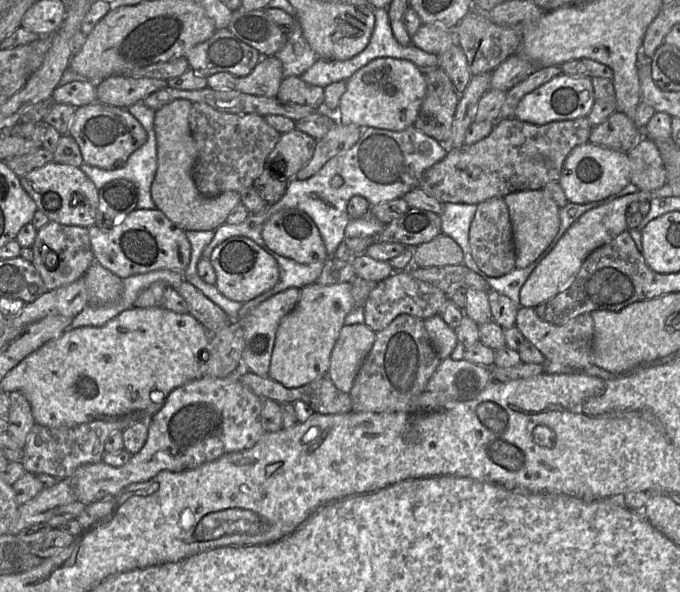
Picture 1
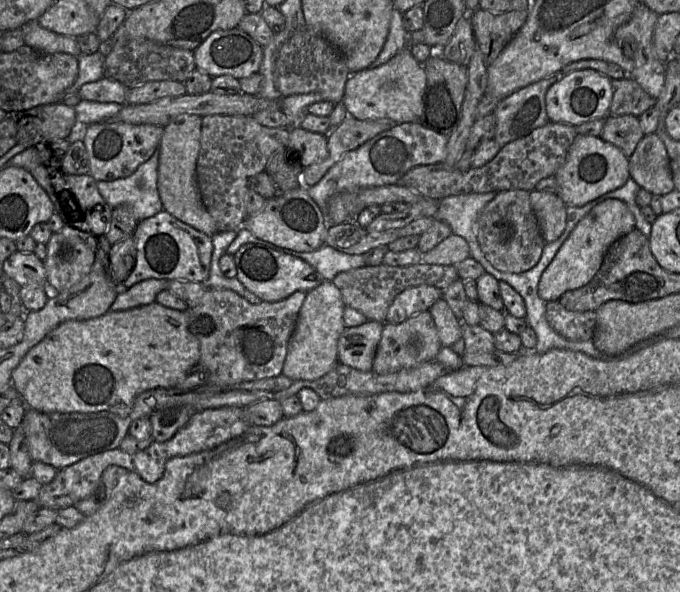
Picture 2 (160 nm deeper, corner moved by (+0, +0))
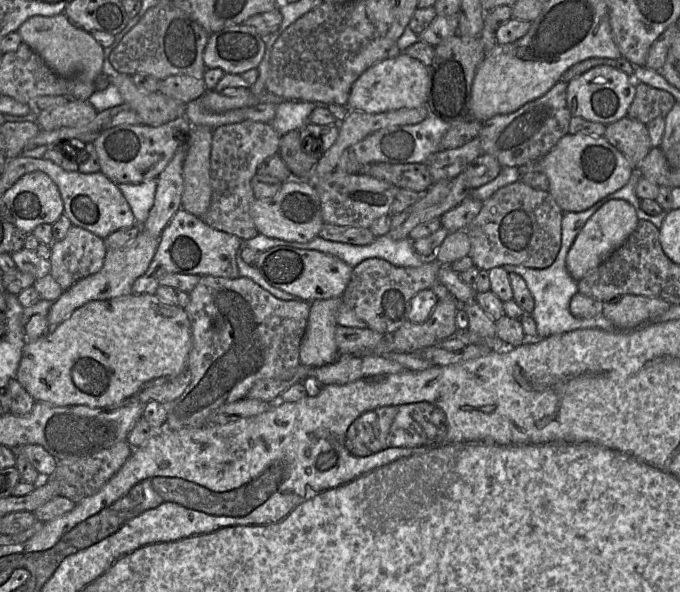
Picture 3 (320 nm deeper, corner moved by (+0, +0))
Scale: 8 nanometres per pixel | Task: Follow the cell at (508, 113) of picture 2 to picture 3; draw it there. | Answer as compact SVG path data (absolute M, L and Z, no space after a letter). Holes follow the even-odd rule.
M559 81L544 96L517 111L496 115L483 122L478 136L483 154L494 156L502 167L539 162L569 132L572 115L567 104L567 84Z

